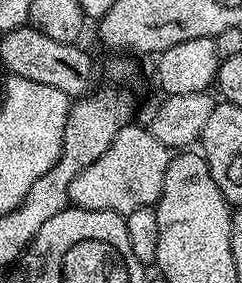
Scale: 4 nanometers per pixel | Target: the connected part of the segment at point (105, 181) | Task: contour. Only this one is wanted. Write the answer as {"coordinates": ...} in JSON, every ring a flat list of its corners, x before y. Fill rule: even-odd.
{"coordinates":[[127,125,119,129,111,149,99,157,99,161,87,165,75,181,71,181,69,202,74,206,92,211,113,211,122,217,136,209,153,207,163,189,163,177,167,177,167,165,171,158,170,148,164,147,151,134,148,126]]}

